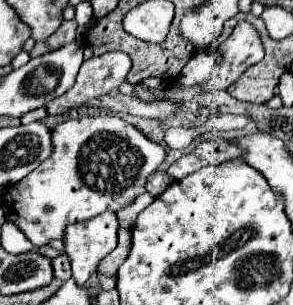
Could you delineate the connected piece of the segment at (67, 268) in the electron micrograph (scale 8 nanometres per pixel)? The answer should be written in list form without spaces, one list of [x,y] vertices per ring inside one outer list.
[[[59,254],[57,258],[53,258],[51,264],[53,264],[55,278],[59,278],[61,282],[65,282],[65,280],[71,278],[71,264],[69,264],[69,258],[65,254]]]

